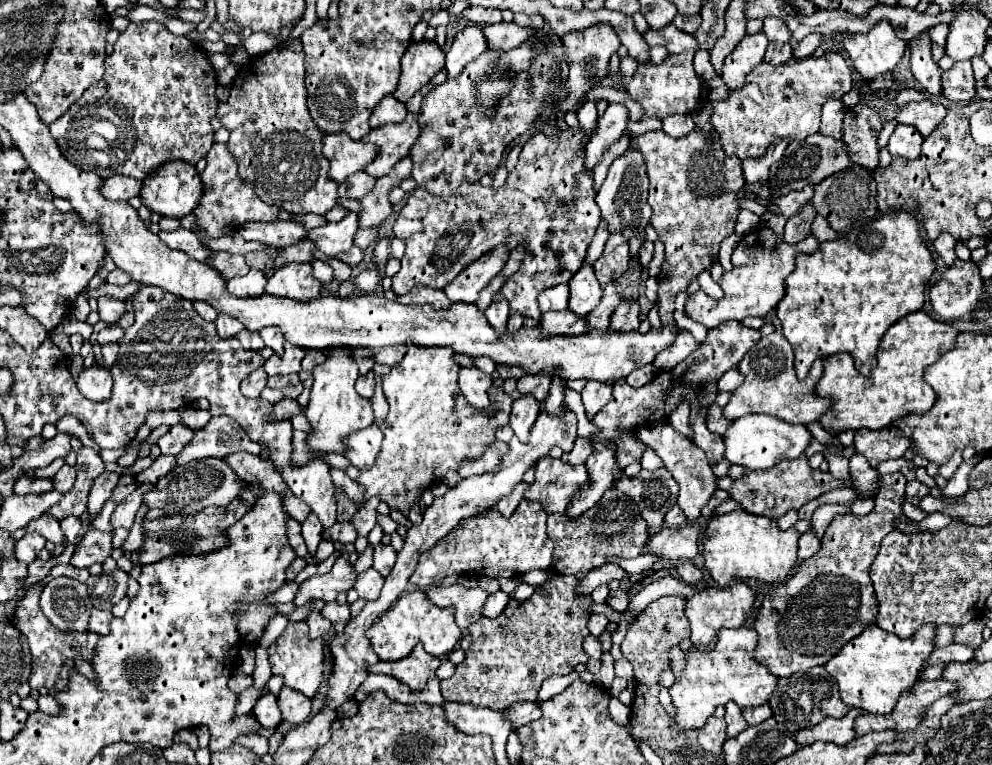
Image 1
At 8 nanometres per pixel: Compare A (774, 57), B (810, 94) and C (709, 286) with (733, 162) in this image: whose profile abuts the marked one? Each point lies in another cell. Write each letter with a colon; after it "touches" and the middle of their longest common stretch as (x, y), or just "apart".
A: apart
B: touches (722, 146)
C: touches (701, 272)

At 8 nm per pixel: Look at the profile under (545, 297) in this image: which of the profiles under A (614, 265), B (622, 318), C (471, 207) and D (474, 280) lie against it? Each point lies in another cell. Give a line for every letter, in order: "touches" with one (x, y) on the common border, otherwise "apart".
A: apart
B: apart
C: touches (546, 289)
D: apart

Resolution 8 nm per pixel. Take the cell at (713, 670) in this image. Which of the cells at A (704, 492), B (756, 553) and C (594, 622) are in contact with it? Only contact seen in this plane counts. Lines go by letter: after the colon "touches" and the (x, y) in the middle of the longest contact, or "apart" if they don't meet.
A: apart
B: apart
C: apart

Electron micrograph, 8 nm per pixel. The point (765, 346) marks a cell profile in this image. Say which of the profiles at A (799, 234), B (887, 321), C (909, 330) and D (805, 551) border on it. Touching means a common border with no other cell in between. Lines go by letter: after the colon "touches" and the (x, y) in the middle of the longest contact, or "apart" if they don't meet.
A: apart
B: touches (793, 359)
C: touches (819, 395)
D: apart

